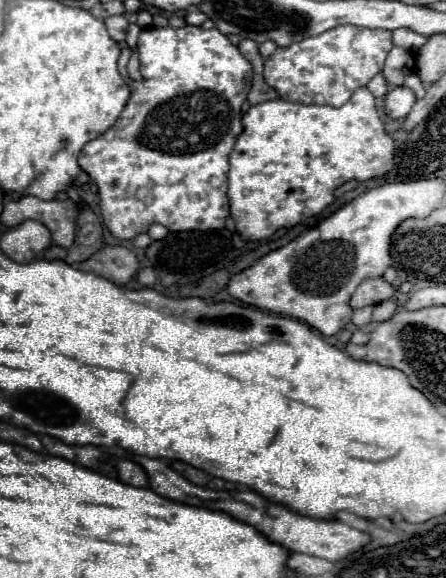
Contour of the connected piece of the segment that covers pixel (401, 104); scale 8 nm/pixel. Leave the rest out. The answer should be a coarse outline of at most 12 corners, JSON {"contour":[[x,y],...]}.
{"contour":[[401,85],[387,93],[385,111],[403,119],[415,103],[413,89]]}

